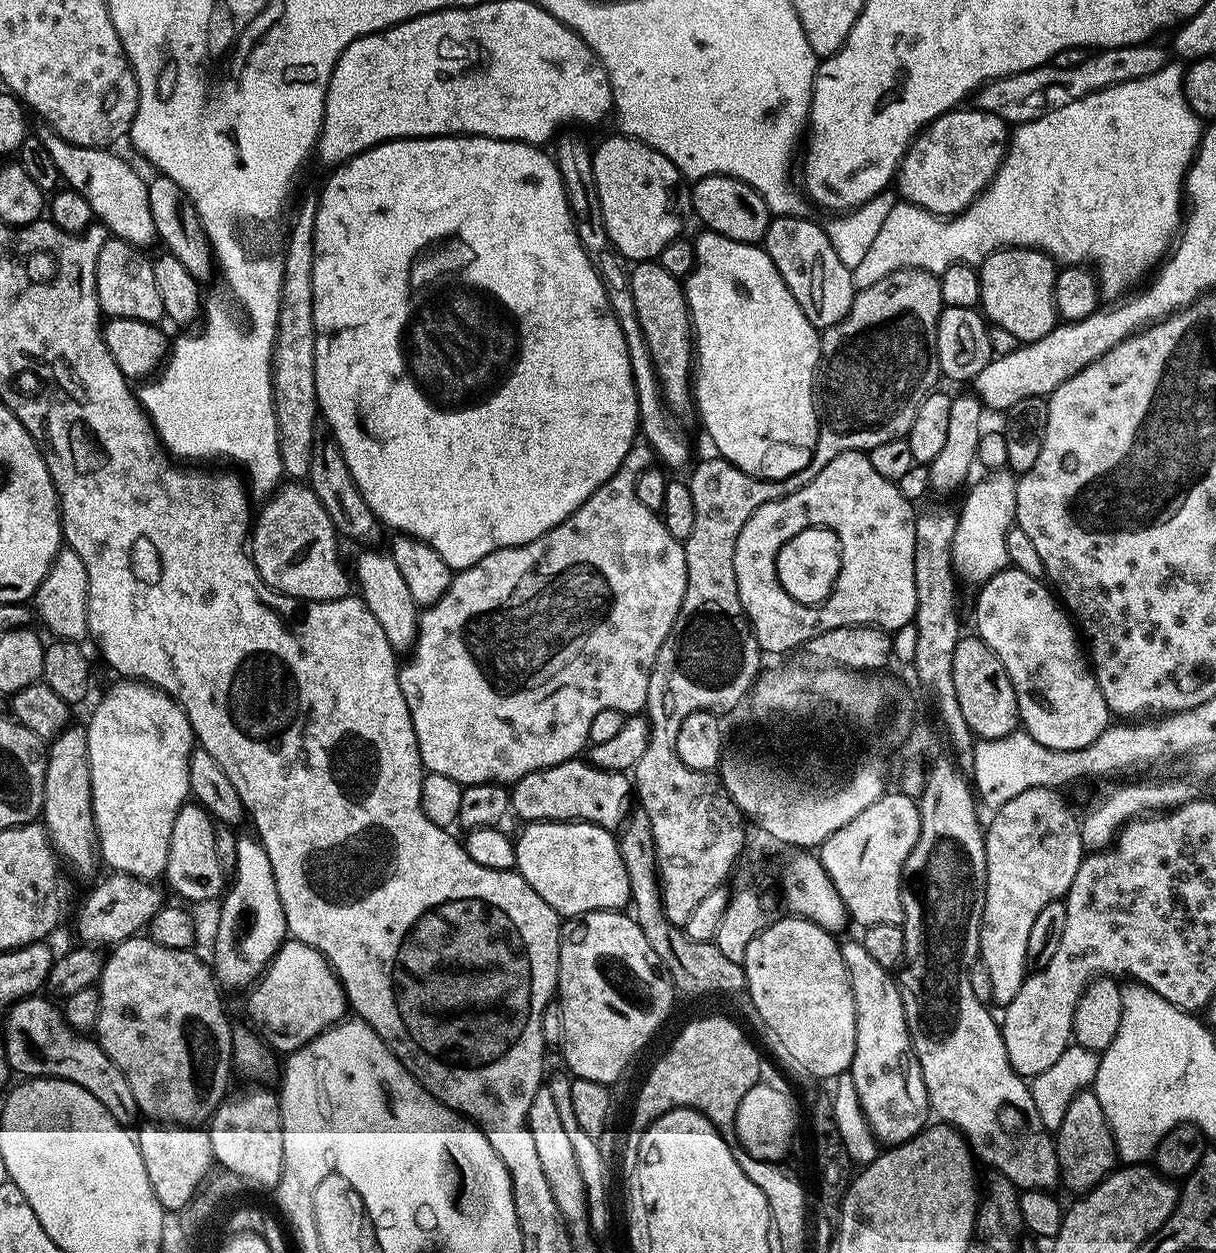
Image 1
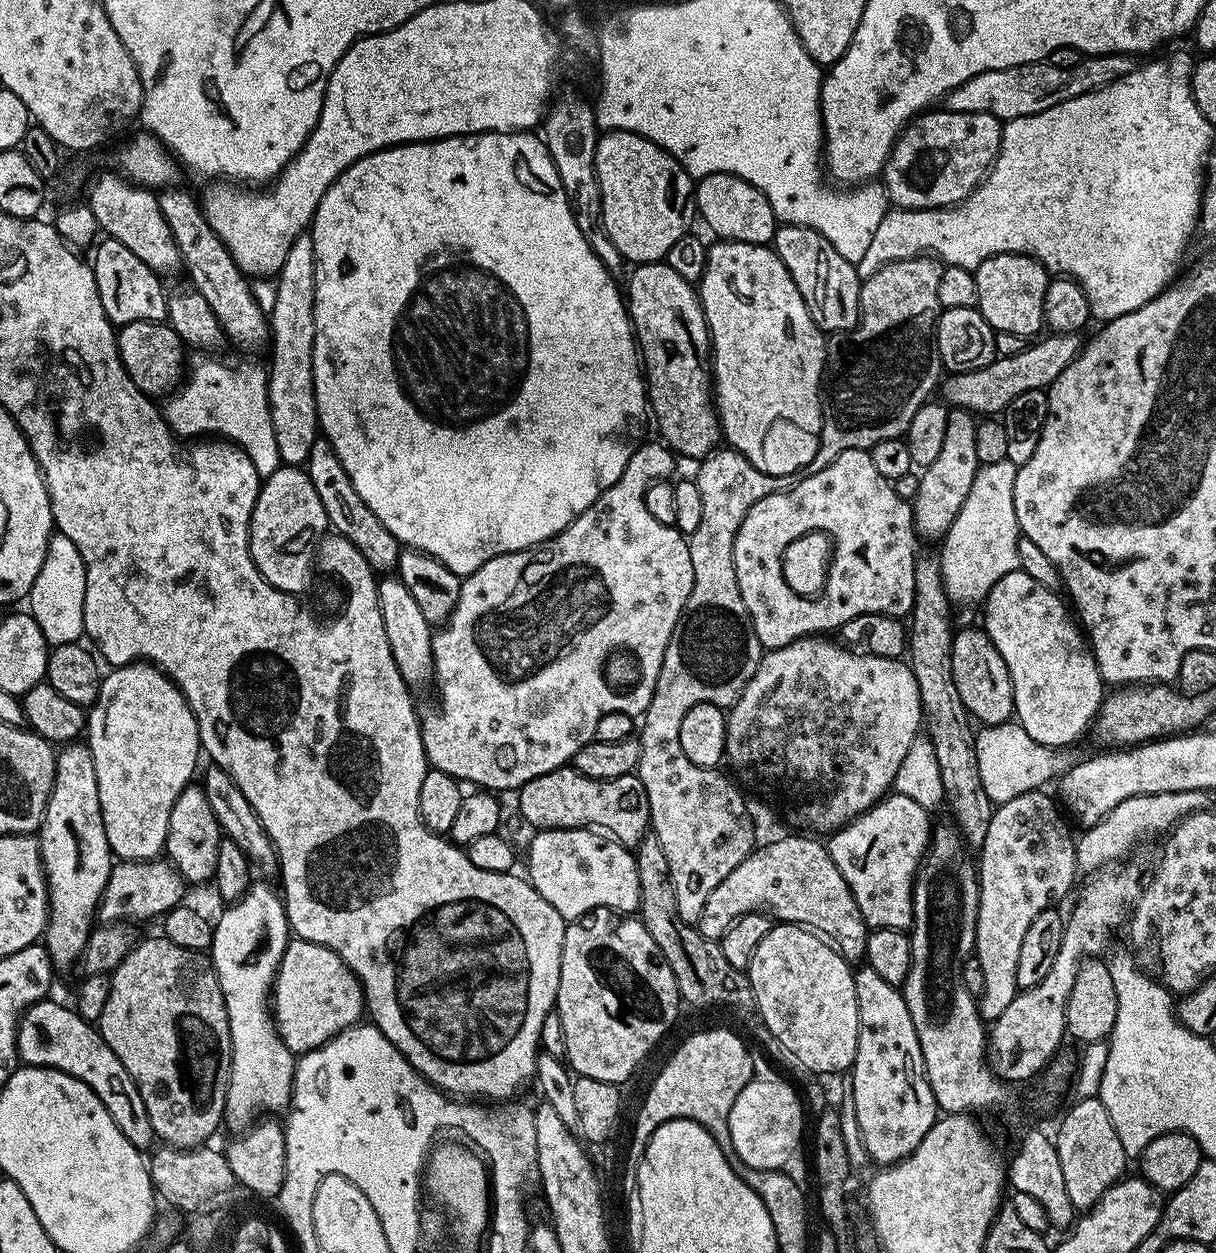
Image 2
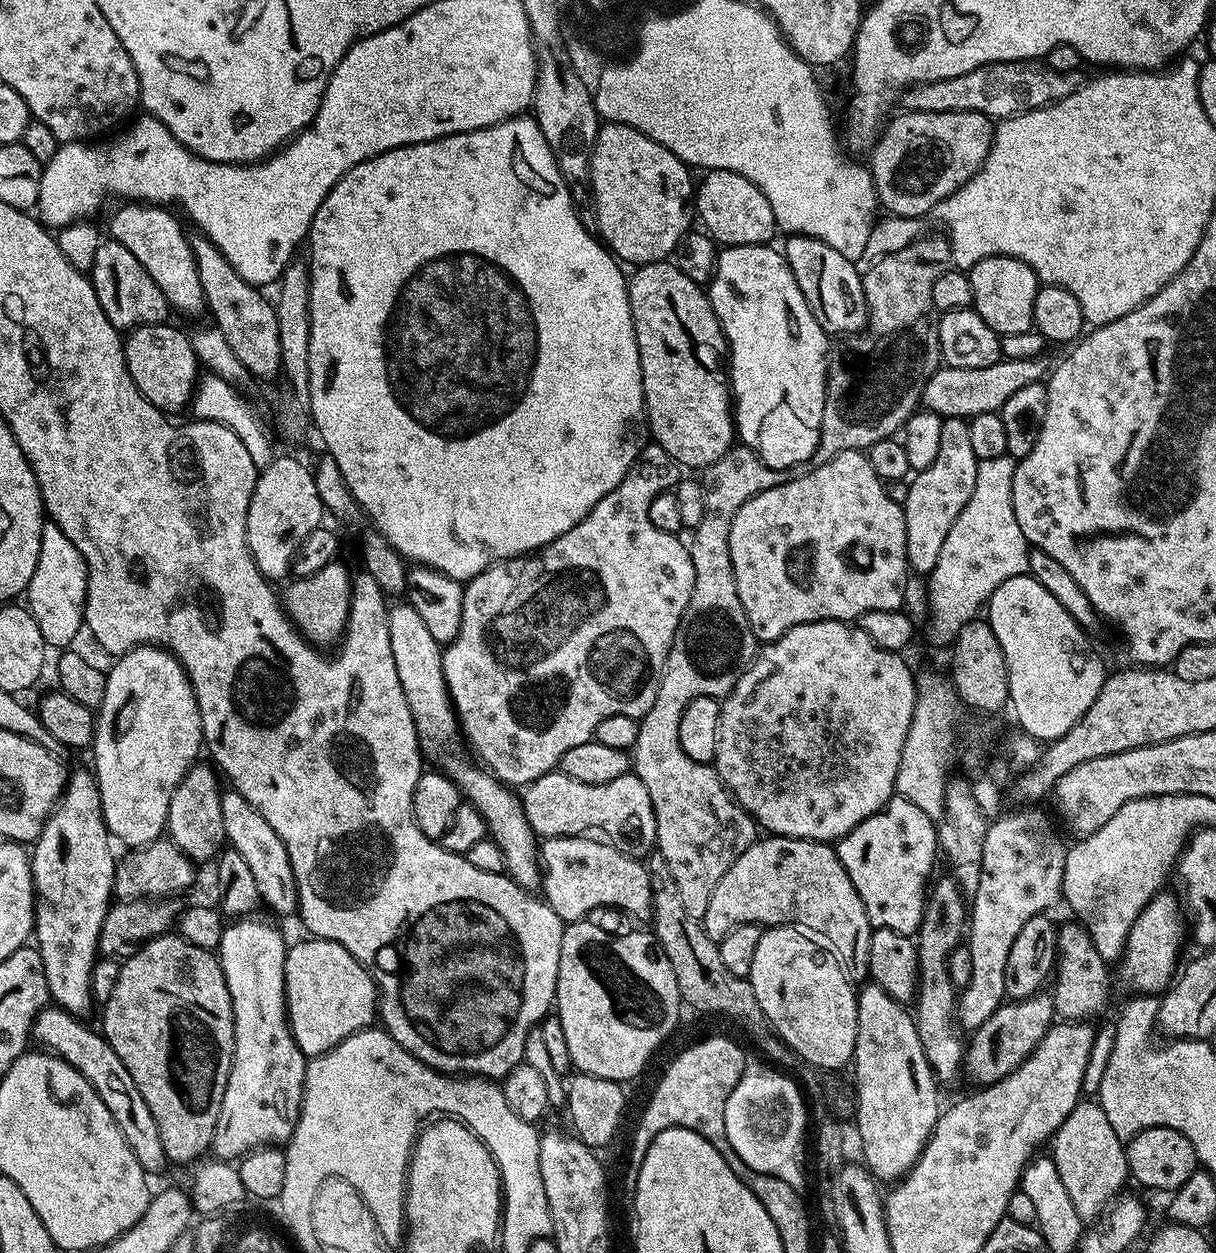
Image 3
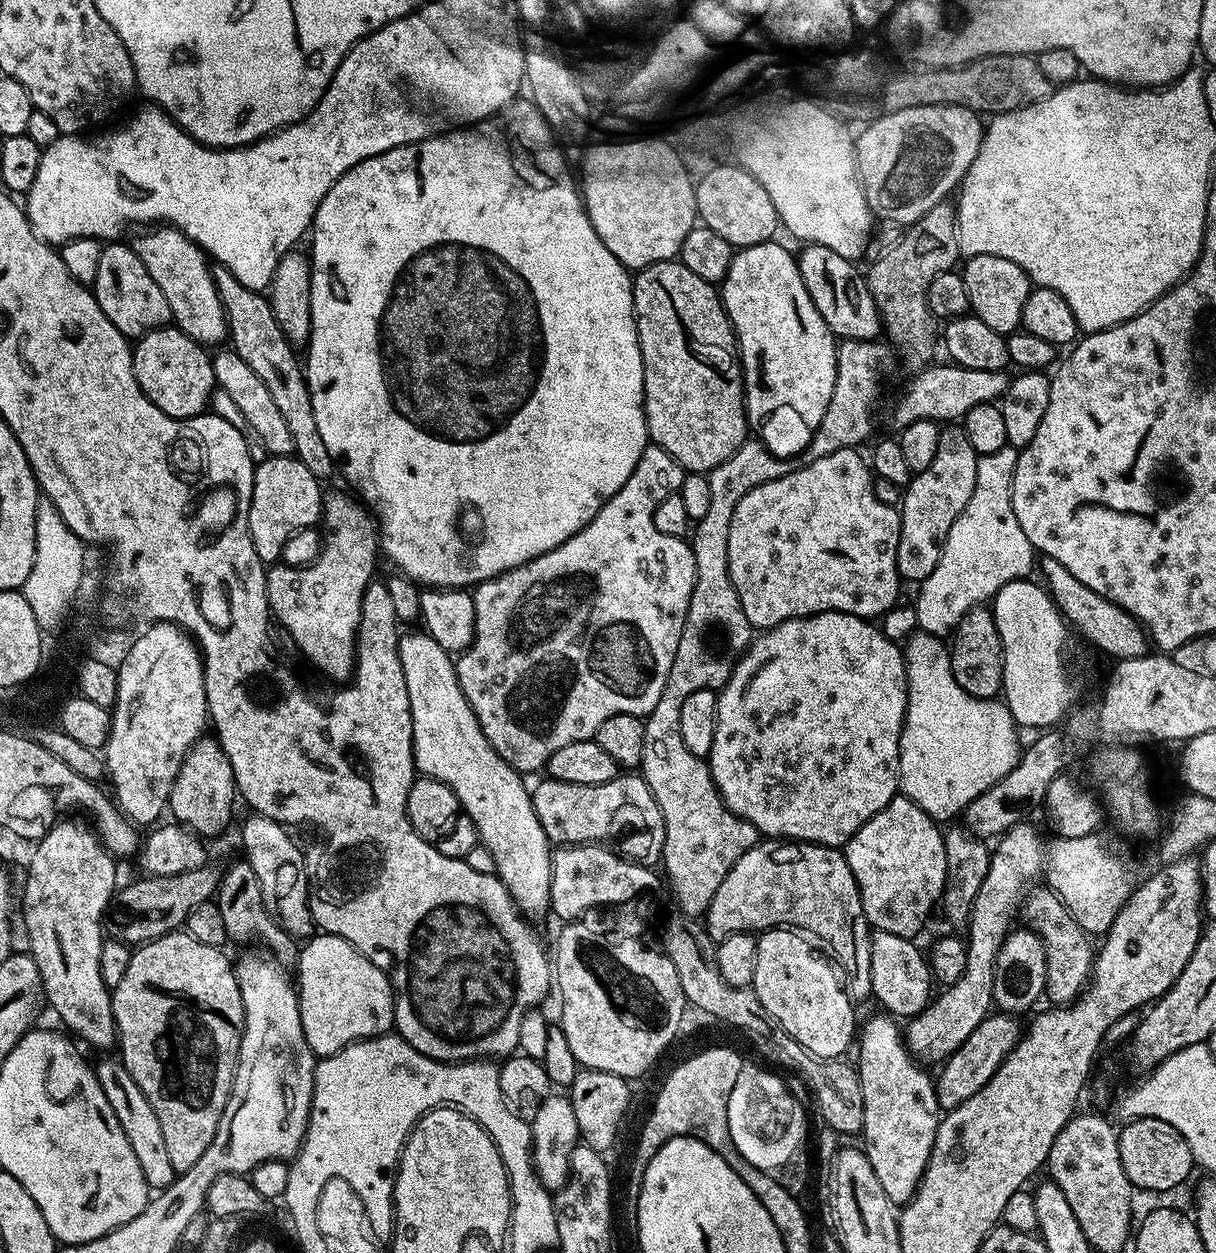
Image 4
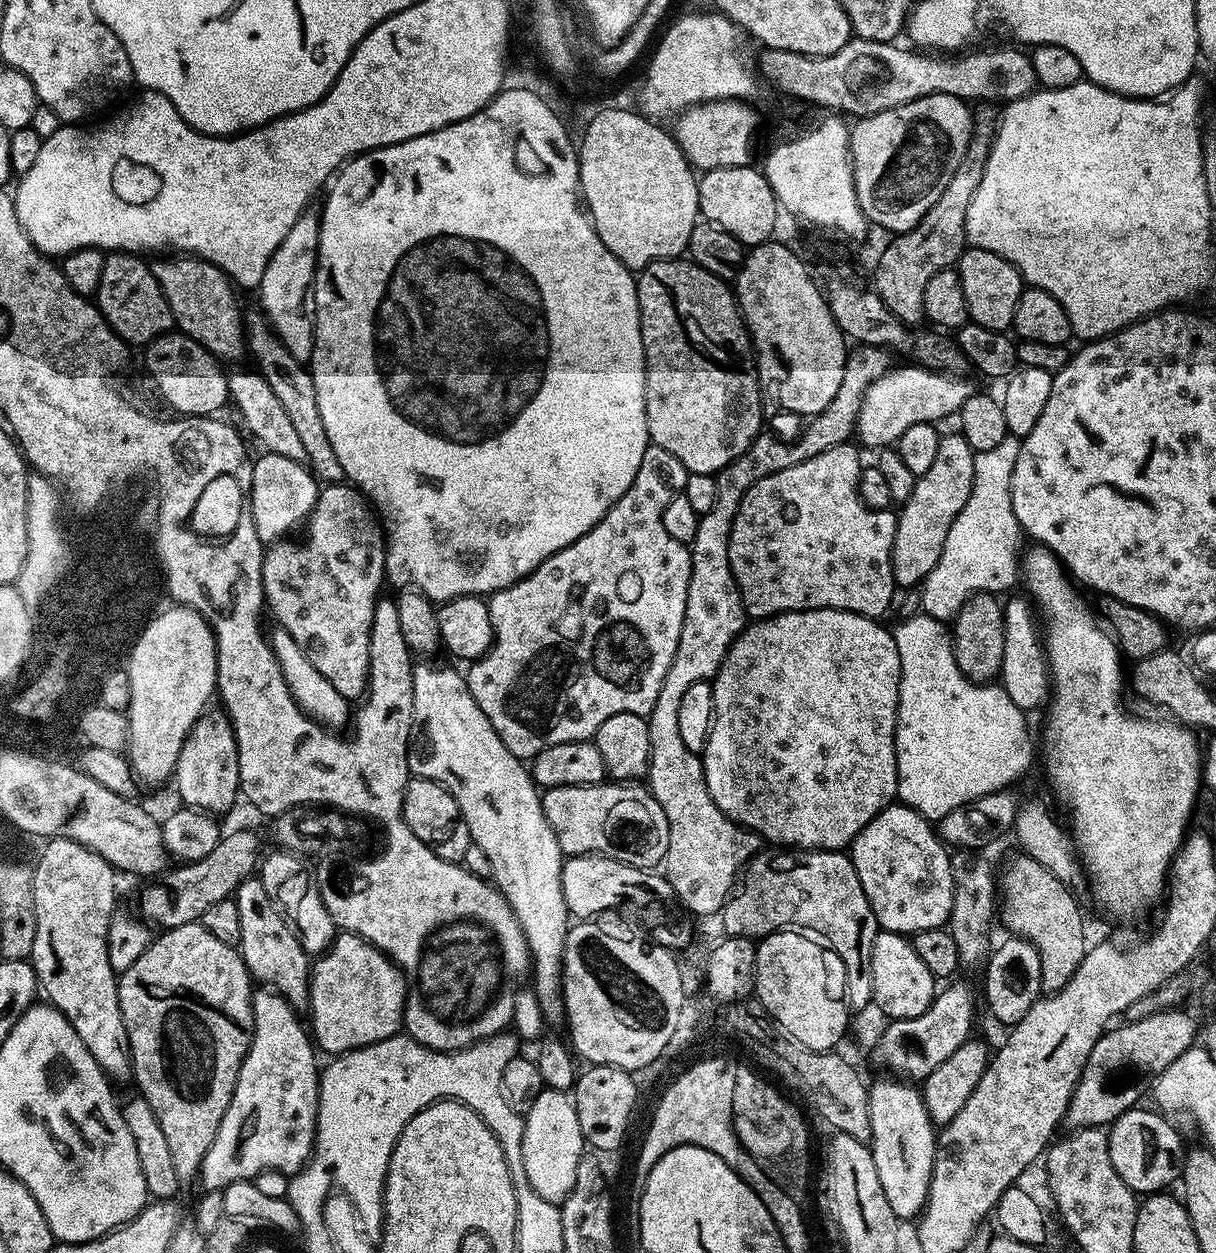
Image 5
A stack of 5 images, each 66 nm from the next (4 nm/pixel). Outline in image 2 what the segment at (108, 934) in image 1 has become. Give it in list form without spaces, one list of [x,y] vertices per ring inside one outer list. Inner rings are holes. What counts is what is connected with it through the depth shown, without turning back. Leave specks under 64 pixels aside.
[[[167,859],[120,860],[113,863],[110,878],[106,882],[104,896],[100,900],[98,916],[105,924],[117,922],[137,922],[163,917],[172,908],[181,907],[186,882],[180,871]]]

